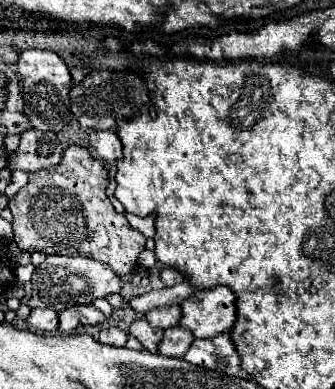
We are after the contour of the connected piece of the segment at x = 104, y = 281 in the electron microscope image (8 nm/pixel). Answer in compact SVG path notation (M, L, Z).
M47 256L47 260L35 268L31 284L33 284L33 294L29 306L53 308L57 312L69 306L91 304L95 298L105 298L107 294L121 292L123 288L123 280L107 264L101 264L85 256Z

